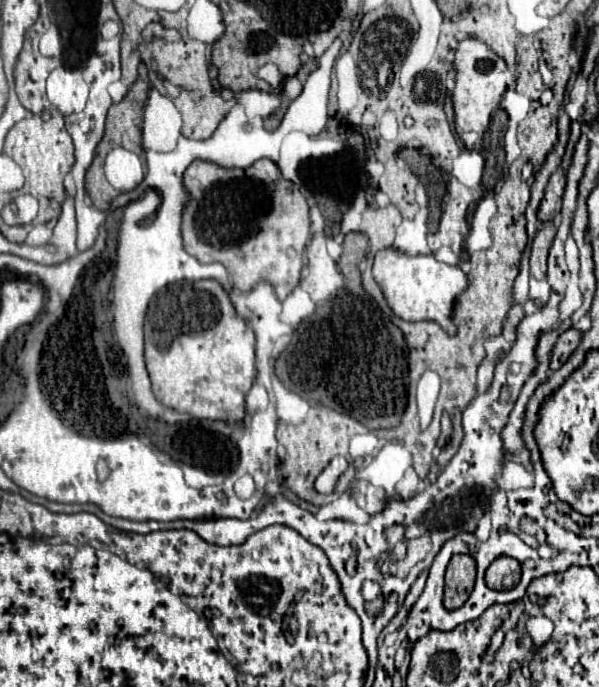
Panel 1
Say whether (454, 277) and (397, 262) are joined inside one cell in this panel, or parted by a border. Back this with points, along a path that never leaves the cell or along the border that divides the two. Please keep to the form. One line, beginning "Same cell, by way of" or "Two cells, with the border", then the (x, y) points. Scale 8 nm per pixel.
Same cell, by way of (420, 290)

